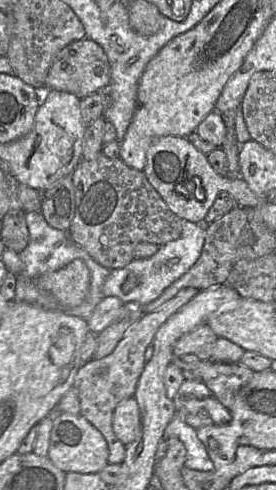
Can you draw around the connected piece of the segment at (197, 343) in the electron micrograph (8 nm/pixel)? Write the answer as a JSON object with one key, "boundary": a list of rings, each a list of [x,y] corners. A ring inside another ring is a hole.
{"boundary":[[[201,324],[194,330],[183,335],[174,345],[173,355],[182,357],[194,354],[200,361],[211,361],[213,348],[218,336],[206,324]]]}

